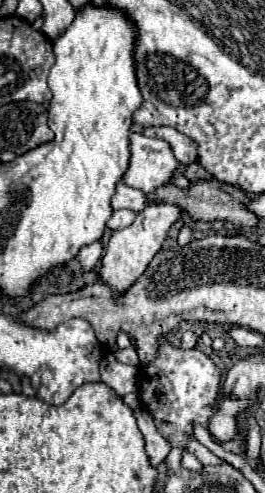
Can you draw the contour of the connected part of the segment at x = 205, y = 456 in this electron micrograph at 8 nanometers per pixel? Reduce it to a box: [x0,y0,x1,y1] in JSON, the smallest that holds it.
[189,439,221,465]

